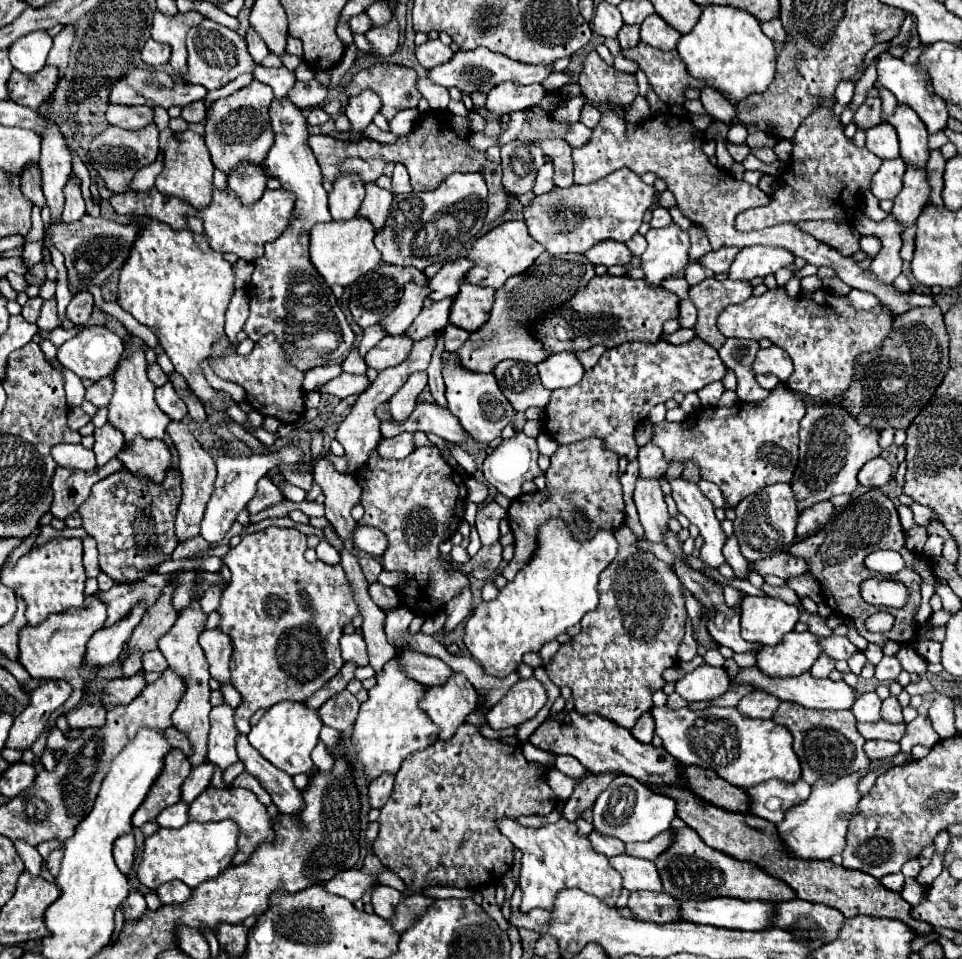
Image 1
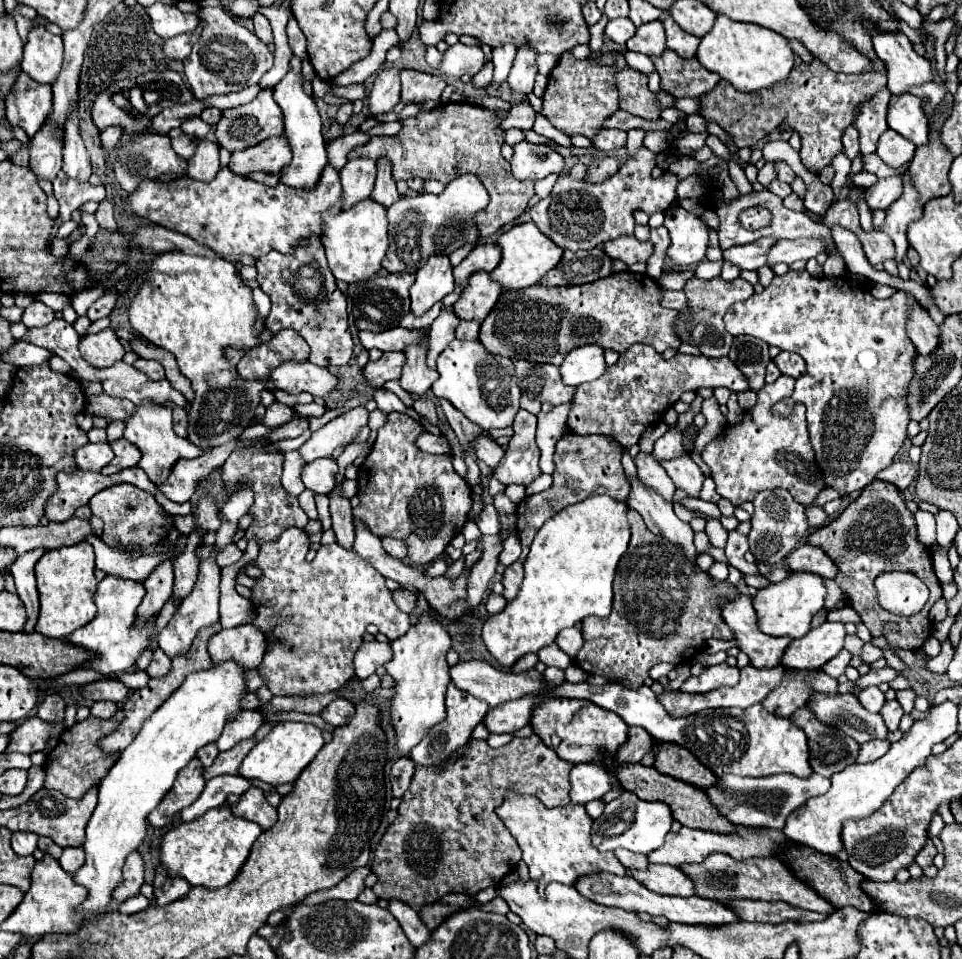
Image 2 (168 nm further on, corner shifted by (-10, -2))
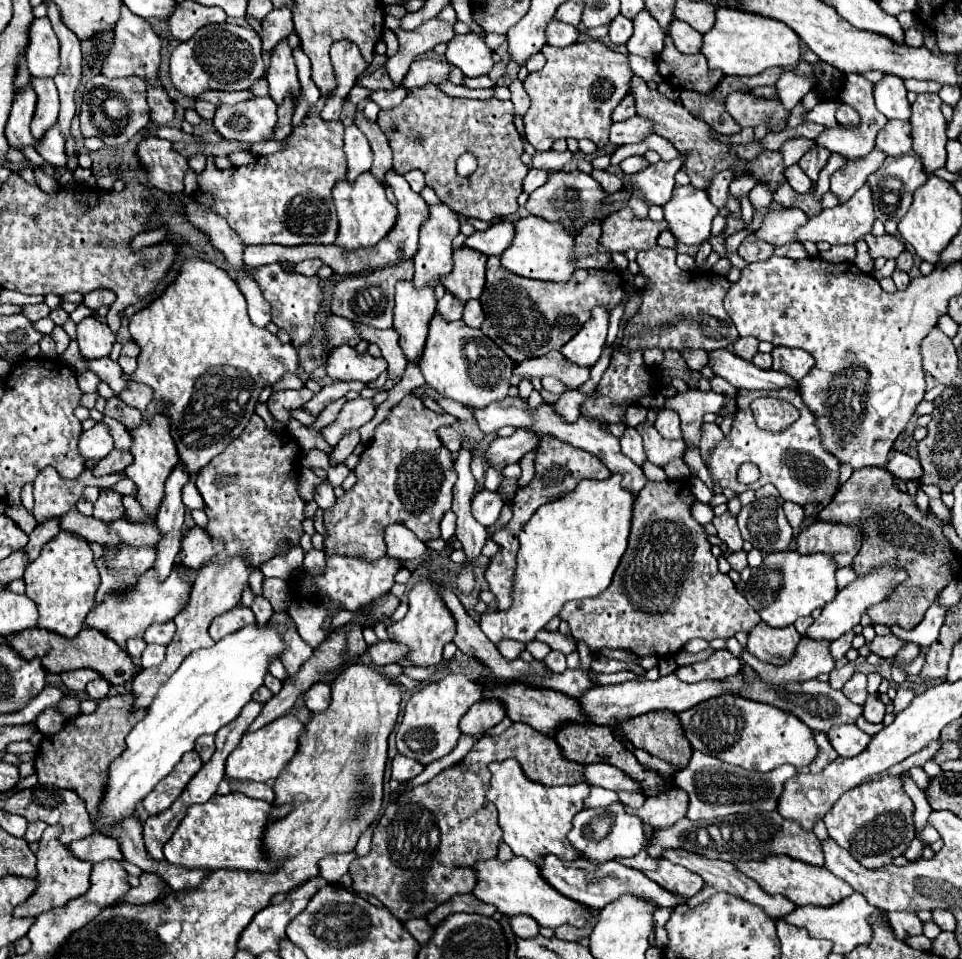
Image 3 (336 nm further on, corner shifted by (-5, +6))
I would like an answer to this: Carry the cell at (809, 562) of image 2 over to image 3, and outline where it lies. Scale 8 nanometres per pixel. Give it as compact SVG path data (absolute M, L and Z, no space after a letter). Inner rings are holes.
M812 523L796 537L796 551L806 553L824 553L832 555L836 567L848 567L852 557L860 549L860 535L856 527L844 527L838 523Z

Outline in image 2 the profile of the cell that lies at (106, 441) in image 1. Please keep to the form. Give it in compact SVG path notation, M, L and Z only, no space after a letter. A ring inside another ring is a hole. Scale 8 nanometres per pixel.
M119 439L115 443L111 443L113 447L113 461L101 469L101 475L113 475L121 469L127 469L127 467L135 467L141 459L141 453L137 451L137 447L133 447L133 443L129 443L127 439Z

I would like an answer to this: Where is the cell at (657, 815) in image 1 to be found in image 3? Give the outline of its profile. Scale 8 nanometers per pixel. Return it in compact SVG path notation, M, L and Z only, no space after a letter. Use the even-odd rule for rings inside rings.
M612 803L606 809L584 809L580 811L572 821L572 831L568 833L568 839L574 849L582 851L586 859L590 861L610 861L616 857L632 857L638 851L642 851L642 845L646 843L644 835L644 821L638 815L626 813L626 805Z

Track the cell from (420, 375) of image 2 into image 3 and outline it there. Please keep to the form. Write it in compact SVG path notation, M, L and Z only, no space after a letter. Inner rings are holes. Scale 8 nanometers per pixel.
M400 281L396 285L394 329L400 337L400 347L406 359L414 365L420 363L420 351L424 351L424 339L432 315L436 315L434 289L414 289L412 281Z

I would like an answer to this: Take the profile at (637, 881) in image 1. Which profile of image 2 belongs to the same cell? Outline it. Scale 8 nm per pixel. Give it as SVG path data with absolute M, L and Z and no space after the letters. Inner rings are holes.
M649 865L647 871L629 871L629 875L633 875L639 883L661 895L695 895L693 881L679 867L673 865Z

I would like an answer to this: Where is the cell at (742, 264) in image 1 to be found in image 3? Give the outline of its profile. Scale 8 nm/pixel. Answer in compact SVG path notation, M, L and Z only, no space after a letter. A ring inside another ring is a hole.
M864 183L856 193L854 197L844 203L844 205L838 205L834 209L824 209L820 211L818 215L812 215L808 217L808 223L804 227L800 227L800 231L796 231L796 239L798 243L804 243L804 241L812 241L812 243L818 243L818 241L826 241L830 245L852 245L856 243L858 239L862 239L866 233L870 233L870 227L874 223L874 197L872 197L872 189L868 187L868 183Z

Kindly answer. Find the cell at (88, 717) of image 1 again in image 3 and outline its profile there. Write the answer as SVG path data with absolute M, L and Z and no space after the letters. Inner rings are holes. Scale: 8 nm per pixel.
M96 679L96 681L88 683L88 687L86 687L86 693L88 693L88 697L90 697L90 699L96 699L96 701L100 701L100 699L108 697L108 687L110 687L110 685L108 685L104 679Z

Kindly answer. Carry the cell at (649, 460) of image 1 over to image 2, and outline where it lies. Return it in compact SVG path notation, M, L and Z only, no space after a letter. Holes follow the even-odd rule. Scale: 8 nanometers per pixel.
M669 429L663 437L655 441L653 457L657 459L675 459L683 455L683 433Z

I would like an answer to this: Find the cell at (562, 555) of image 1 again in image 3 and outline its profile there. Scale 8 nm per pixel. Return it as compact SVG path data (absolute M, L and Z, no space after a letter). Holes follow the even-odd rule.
M620 475L596 481L584 479L574 491L542 505L520 531L518 567L512 605L504 613L482 613L480 629L498 645L502 639L530 643L536 633L560 613L564 603L602 595L628 545L634 493L620 487Z

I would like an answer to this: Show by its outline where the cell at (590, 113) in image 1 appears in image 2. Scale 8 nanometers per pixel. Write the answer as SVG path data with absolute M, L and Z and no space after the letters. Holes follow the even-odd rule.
M619 109L613 117L609 117L609 119L605 121L605 127L607 127L607 129L623 129L623 131L629 131L629 129L643 129L643 131L663 129L663 131L667 131L667 129L671 129L671 123L667 123L667 121L663 121L663 119L659 119L659 123L649 123L649 121L645 121L645 119L641 119L641 117L635 117L635 115L631 115L631 113Z

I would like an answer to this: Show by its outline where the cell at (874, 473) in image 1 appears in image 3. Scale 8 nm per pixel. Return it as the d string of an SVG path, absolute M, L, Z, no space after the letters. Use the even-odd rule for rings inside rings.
M896 453L888 463L886 469L896 477L896 479L920 479L922 477L922 467L920 461L914 457L908 457L906 453Z

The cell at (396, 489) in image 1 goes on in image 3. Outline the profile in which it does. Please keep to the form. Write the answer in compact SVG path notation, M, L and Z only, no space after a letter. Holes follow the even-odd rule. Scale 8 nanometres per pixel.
M406 395L390 413L388 417L376 427L374 439L368 443L364 453L360 455L358 465L354 467L356 473L356 485L346 491L344 497L336 499L332 509L324 511L324 547L332 553L344 553L354 557L366 557L366 559L378 559L382 557L382 535L388 523L402 523L408 529L414 531L414 535L420 541L432 541L440 537L440 521L444 513L452 507L452 487L456 483L456 471L452 465L452 457L446 451L446 447L440 443L436 429L442 425L456 423L456 417L444 413L434 413L422 405L422 401L414 395Z

